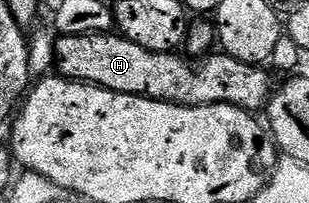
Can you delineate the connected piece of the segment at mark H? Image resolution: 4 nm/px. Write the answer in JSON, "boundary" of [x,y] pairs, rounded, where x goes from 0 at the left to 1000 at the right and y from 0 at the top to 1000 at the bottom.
{"boundary":[[[382,163],[191,172],[181,197],[181,355],[243,409],[298,409],[379,458],[573,507],[583,527],[725,507],[816,557],[848,552],[883,463],[877,389],[848,325],[783,310],[718,261],[673,266],[654,300],[589,291],[579,261],[469,241]]]}

